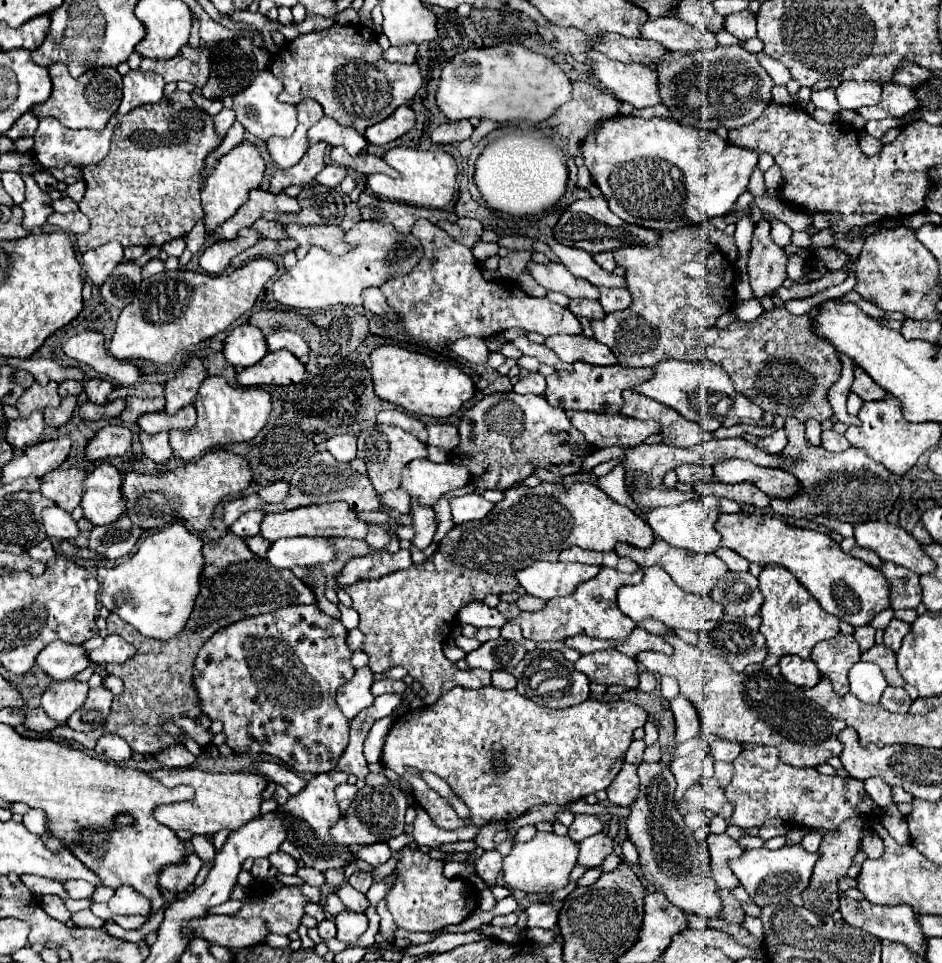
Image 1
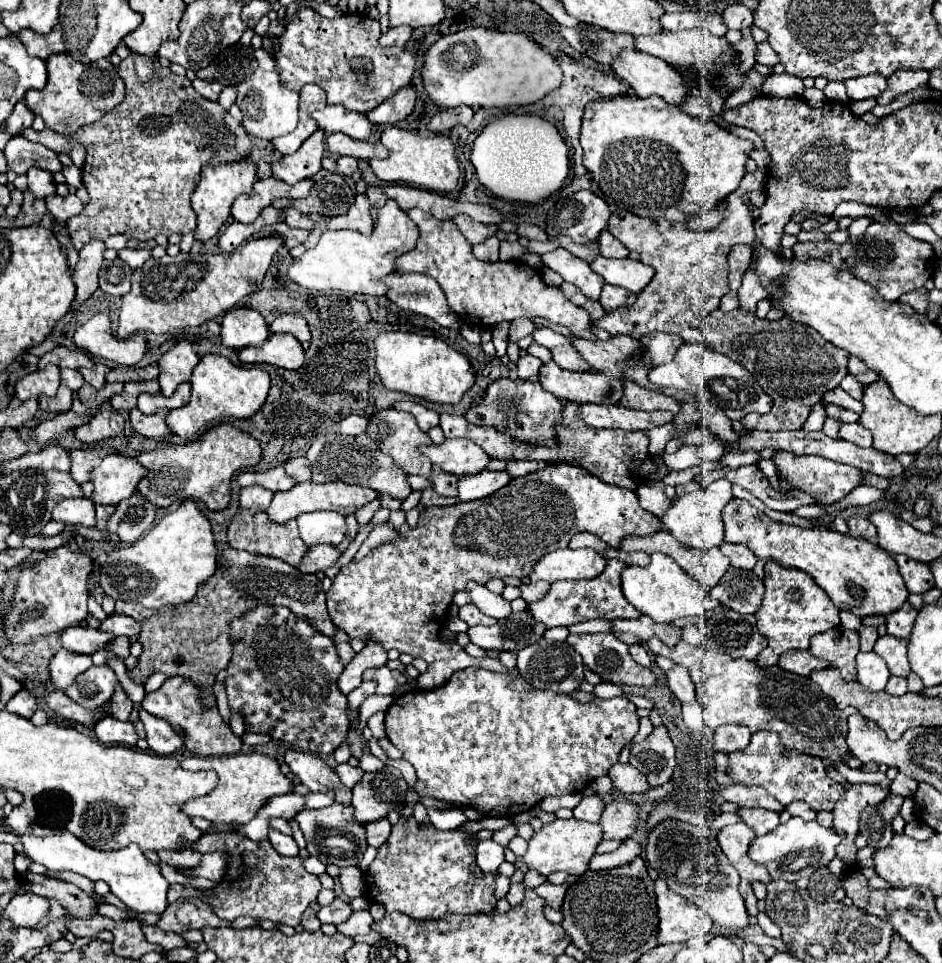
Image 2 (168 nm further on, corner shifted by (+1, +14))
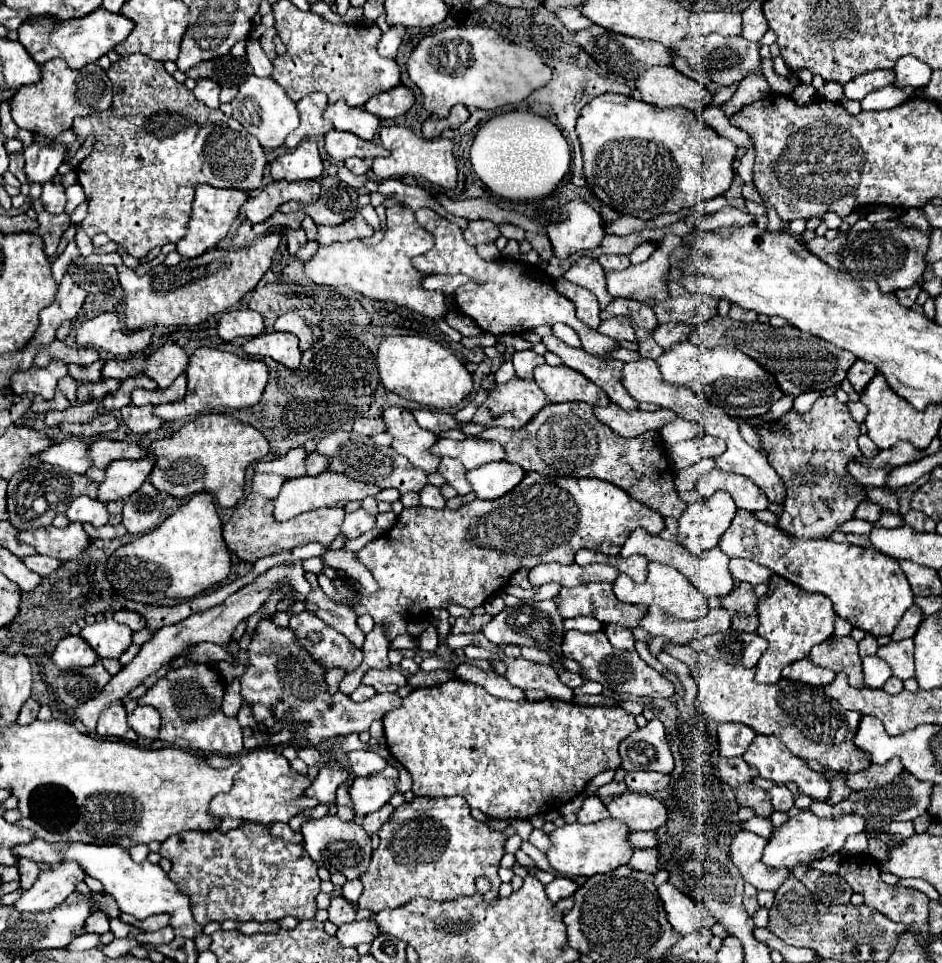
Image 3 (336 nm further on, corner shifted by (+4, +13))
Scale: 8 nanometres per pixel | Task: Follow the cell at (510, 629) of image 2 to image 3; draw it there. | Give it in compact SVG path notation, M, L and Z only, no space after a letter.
M553 599L533 603L533 601L519 601L515 607L505 607L499 615L491 619L487 627L481 627L481 633L493 645L519 645L519 647L541 647L543 651L559 651L563 643L563 619L557 615L557 607Z

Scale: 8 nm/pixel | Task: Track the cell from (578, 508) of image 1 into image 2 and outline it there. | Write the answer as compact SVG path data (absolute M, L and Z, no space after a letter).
M546 466L510 480L488 498L426 508L414 528L408 522L396 528L398 540L380 544L362 560L344 566L332 578L326 606L332 622L350 638L374 638L382 642L384 650L396 648L412 658L424 658L428 672L422 678L428 680L418 680L424 690L442 686L454 672L468 666L508 674L514 690L534 690L530 682L520 678L516 666L506 670L494 658L472 658L460 646L442 644L432 628L436 624L430 622L446 620L452 596L464 590L470 580L486 584L492 578L524 578L532 574L538 558L566 548L576 532L590 532L608 546L620 548L626 536L646 536L660 528L660 518L640 506L636 492L604 484L580 466Z

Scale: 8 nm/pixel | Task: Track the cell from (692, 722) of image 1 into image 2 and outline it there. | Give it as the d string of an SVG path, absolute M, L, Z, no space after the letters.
M674 666L672 670L666 672L666 678L668 678L668 686L670 690L676 694L676 698L684 704L684 702L692 702L696 698L696 692L694 692L694 682L688 674L688 670L684 666Z

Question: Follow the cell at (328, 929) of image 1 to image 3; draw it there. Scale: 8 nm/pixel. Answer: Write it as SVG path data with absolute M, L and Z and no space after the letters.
M333 897L327 913L329 913L329 921L333 921L337 927L355 921L355 907L343 897Z

